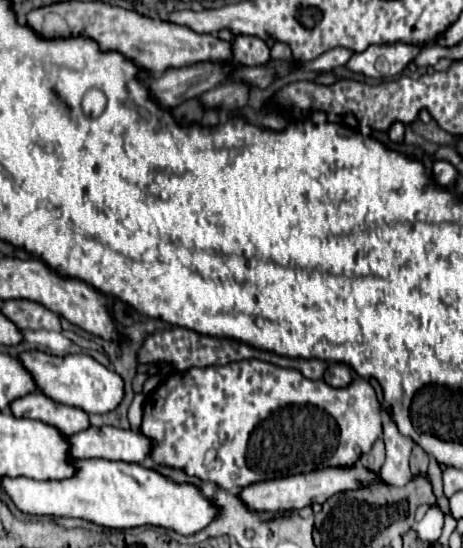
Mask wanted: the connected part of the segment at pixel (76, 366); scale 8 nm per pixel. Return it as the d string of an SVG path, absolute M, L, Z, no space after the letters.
M31 350L19 354L21 364L33 372L33 380L37 380L37 390L49 396L55 402L75 406L85 410L87 414L105 414L119 406L123 398L123 380L119 374L107 370L103 364L93 360L87 354L67 354L67 356L53 356L47 352Z

